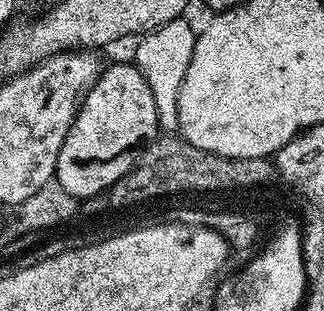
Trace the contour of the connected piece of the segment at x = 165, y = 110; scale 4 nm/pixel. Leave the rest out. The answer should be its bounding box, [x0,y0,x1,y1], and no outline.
[134,16,198,132]

